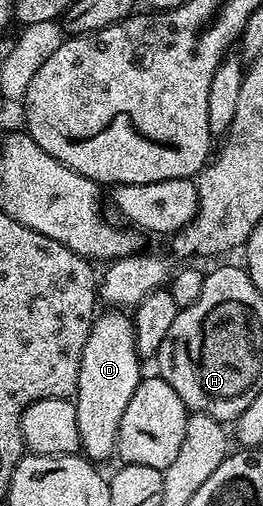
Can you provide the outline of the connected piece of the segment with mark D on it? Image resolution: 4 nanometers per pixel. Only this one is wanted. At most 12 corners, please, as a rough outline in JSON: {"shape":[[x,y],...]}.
{"shape":[[131,315],[92,321],[74,393],[83,455],[116,452],[142,379]]}

